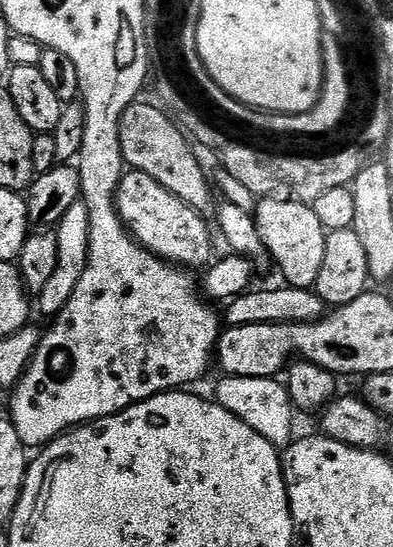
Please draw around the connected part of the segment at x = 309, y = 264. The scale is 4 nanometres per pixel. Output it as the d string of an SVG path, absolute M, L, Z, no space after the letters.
M265 198L256 205L253 213L263 247L267 249L270 261L279 265L282 281L288 286L312 289L317 272L321 272L321 264L325 261L325 240L329 233L321 220L317 220L315 209L302 202Z

